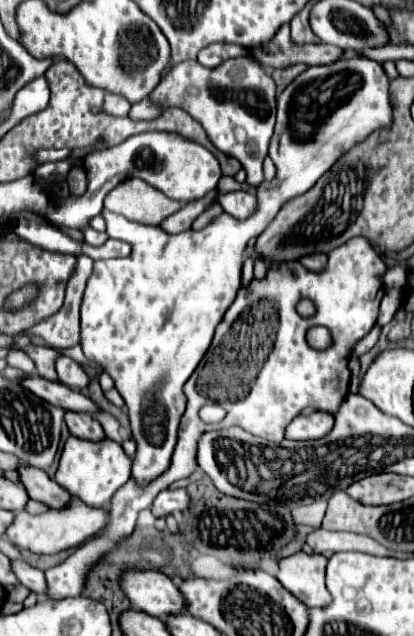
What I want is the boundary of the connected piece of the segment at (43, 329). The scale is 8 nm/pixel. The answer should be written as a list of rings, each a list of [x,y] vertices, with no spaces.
[[[77,255],[75,271],[71,273],[67,283],[63,309],[55,317],[41,321],[39,325],[35,325],[35,329],[29,329],[27,333],[41,337],[55,347],[71,347],[79,343],[79,305],[83,299],[85,283],[91,277],[91,269],[93,259],[87,255]]]

